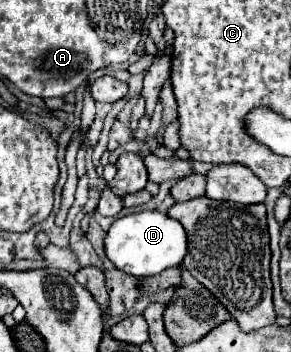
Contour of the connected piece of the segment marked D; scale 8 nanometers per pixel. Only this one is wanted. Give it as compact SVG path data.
M142 210L116 218L106 234L106 256L126 274L146 278L182 264L186 256L186 232L182 224L158 210Z

